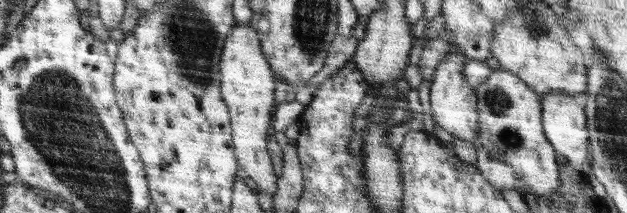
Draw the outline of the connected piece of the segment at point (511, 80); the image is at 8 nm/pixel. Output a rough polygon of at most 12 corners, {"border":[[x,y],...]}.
{"border":[[494,69],[476,89],[476,167],[489,184],[559,185],[537,92]]}

